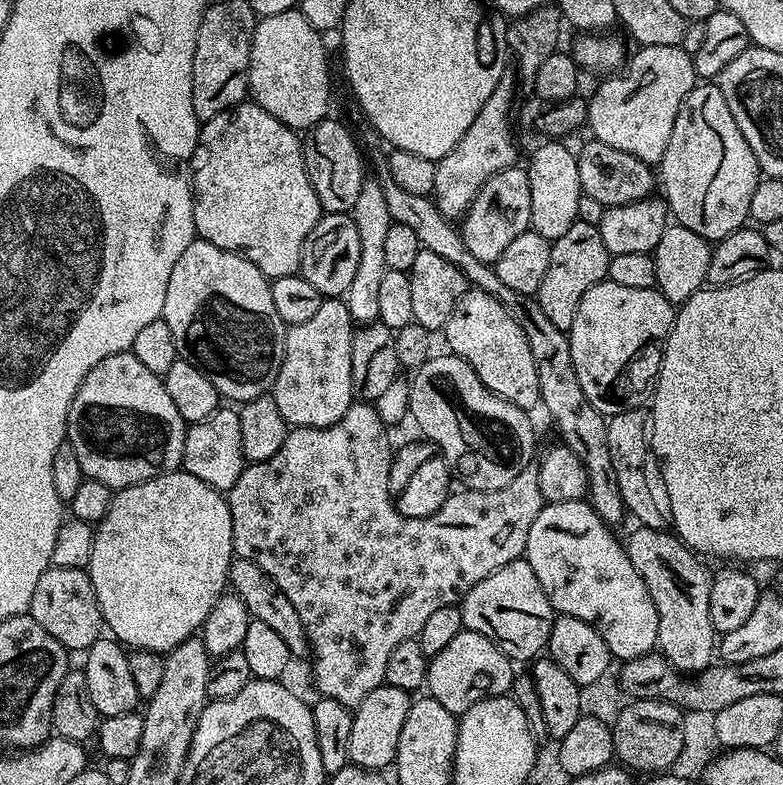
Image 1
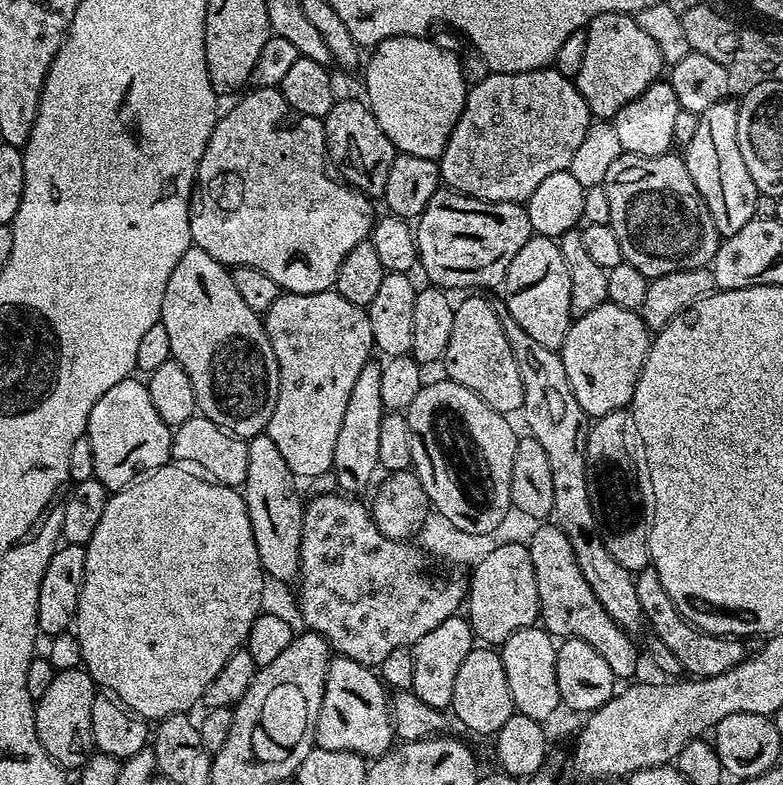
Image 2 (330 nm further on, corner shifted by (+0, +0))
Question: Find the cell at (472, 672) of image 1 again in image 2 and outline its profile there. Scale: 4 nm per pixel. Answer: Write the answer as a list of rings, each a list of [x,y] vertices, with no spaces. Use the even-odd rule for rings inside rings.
[[[476,646],[466,654],[454,677],[450,712],[457,716],[466,727],[480,736],[491,737],[499,732],[502,725],[514,715],[510,688],[502,666],[499,651],[492,646]]]

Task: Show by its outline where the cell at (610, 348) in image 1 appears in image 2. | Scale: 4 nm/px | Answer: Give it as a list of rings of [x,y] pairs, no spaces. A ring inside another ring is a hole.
[[[606,303],[575,317],[569,323],[564,345],[558,351],[562,366],[566,366],[566,378],[574,390],[574,398],[578,398],[578,406],[582,406],[585,417],[599,418],[627,409],[631,405],[636,380],[640,376],[644,359],[648,356],[649,343],[650,330],[644,325],[639,311],[631,312],[622,306]]]

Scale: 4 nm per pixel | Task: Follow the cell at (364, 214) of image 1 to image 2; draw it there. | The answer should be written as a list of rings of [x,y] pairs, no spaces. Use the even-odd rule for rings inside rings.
[[[375,362],[363,364],[358,378],[354,378],[354,388],[346,402],[346,412],[342,414],[342,430],[338,430],[338,442],[334,442],[334,458],[331,471],[336,473],[336,487],[344,494],[360,494],[378,472],[378,426],[386,409],[382,402],[381,365]]]

